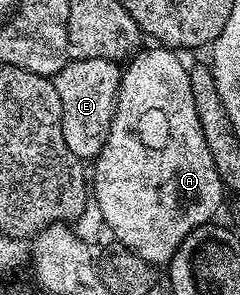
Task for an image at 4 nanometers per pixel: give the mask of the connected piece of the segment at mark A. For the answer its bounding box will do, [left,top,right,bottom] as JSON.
[92,46,222,266]

